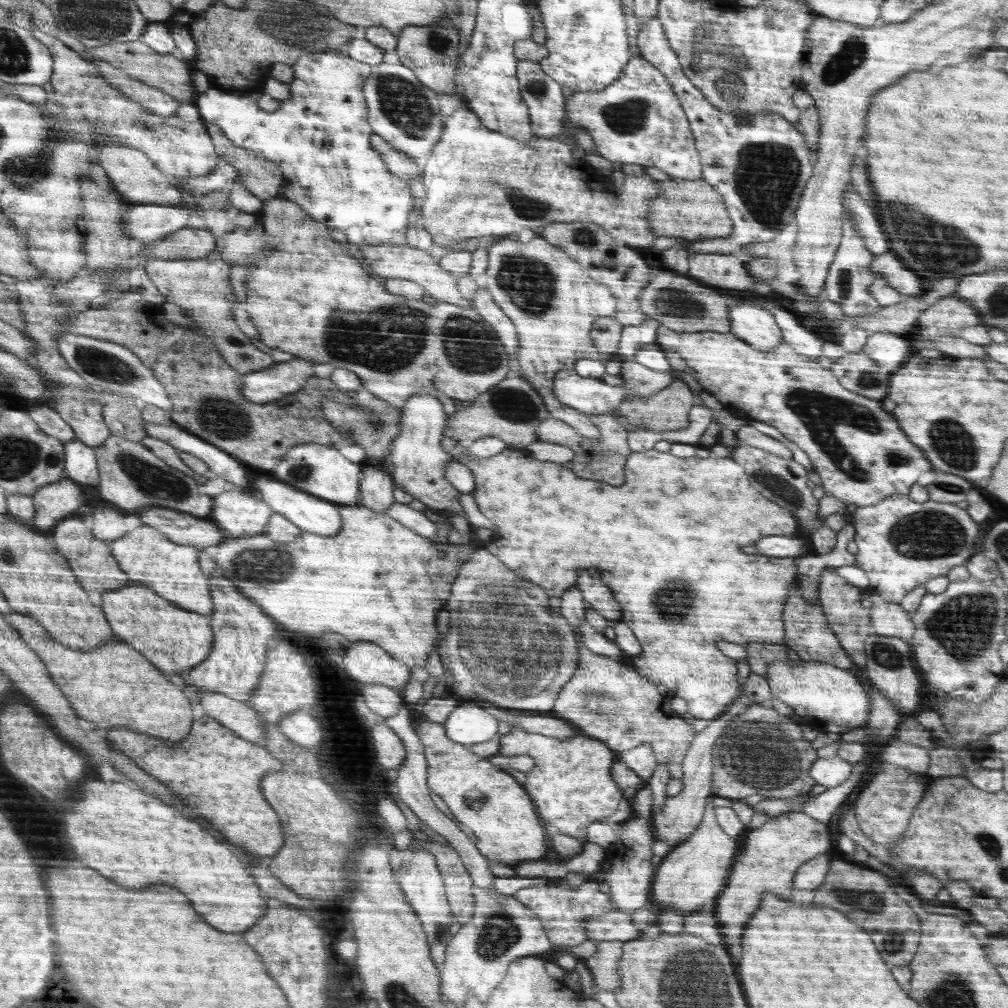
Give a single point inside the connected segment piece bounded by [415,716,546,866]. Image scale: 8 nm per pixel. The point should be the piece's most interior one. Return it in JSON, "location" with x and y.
{"location":[490,805]}

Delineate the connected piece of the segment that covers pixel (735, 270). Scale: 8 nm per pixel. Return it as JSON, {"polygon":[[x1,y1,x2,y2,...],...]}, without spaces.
{"polygon":[[738,253,689,254,688,264,688,275,692,276,692,278,700,279,710,286,730,290,749,290,753,285,753,275,744,266,744,259]]}

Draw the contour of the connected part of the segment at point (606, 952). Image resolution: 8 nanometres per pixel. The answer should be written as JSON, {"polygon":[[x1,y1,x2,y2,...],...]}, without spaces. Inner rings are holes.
{"polygon":[[596,941,596,954,585,959,587,967,591,969,593,982,598,988,615,993,620,988,621,974,619,973,619,960,622,957,623,942]]}

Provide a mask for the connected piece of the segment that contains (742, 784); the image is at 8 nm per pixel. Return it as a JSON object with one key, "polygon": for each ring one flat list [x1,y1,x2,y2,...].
{"polygon":[[752,703,743,713,737,714,715,740,711,796,738,800,754,794,768,798,806,795,814,786,815,779,808,776,814,758,816,750,802,738,802,730,792,718,778,714,770,705]]}

